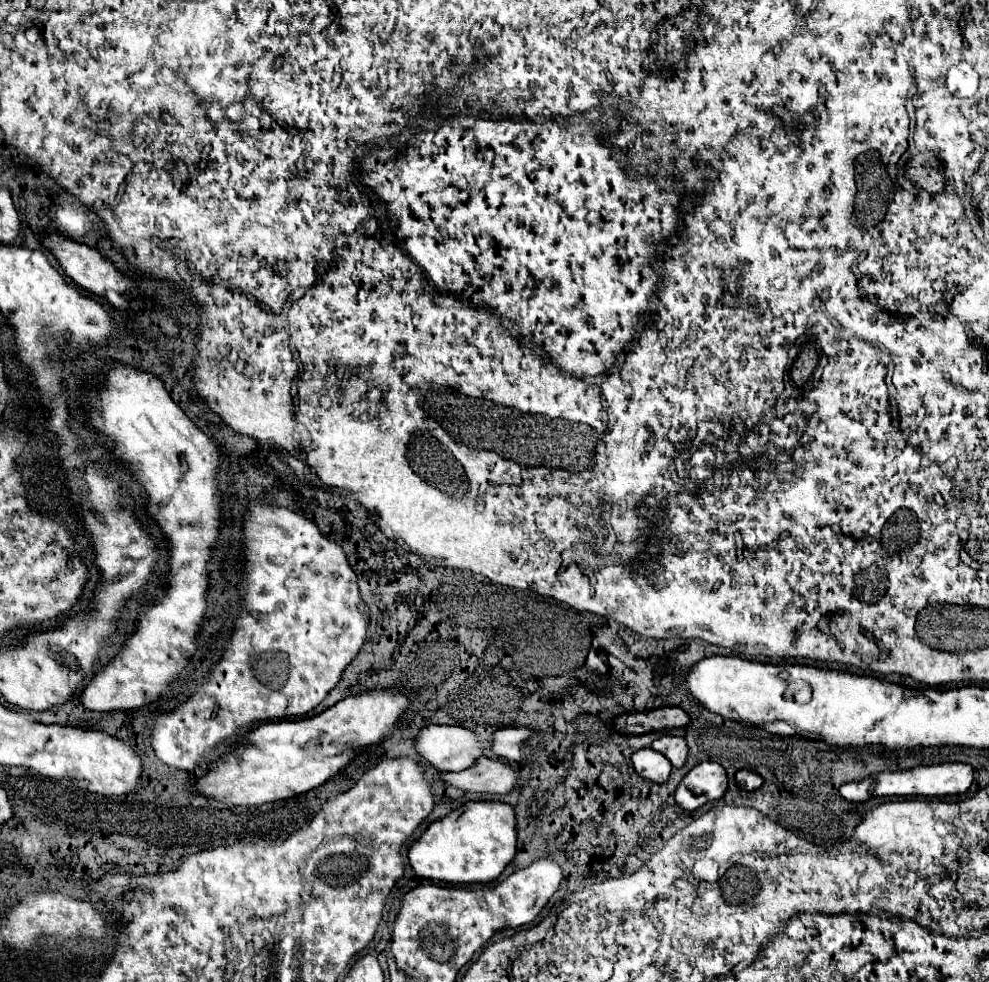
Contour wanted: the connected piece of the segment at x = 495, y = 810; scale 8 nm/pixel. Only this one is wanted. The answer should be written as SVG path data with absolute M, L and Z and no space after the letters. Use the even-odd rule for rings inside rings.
M467 802L445 818L433 822L409 848L409 862L417 876L451 882L493 882L517 854L515 810L503 802Z

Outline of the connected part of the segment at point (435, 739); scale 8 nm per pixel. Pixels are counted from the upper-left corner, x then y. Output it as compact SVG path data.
M425 726L417 736L417 750L441 772L461 772L483 756L477 734L463 726Z

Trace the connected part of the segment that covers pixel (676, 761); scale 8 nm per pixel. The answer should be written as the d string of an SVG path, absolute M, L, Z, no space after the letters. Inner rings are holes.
M661 736L651 744L651 748L665 754L675 768L681 768L685 764L687 752L689 752L687 742L679 736Z

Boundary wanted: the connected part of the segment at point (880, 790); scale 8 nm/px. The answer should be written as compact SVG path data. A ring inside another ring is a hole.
M947 762L937 766L917 766L903 772L883 772L861 782L849 782L839 788L839 794L849 802L867 802L873 794L885 796L947 796L947 794L965 794L973 782L973 768L961 762Z

